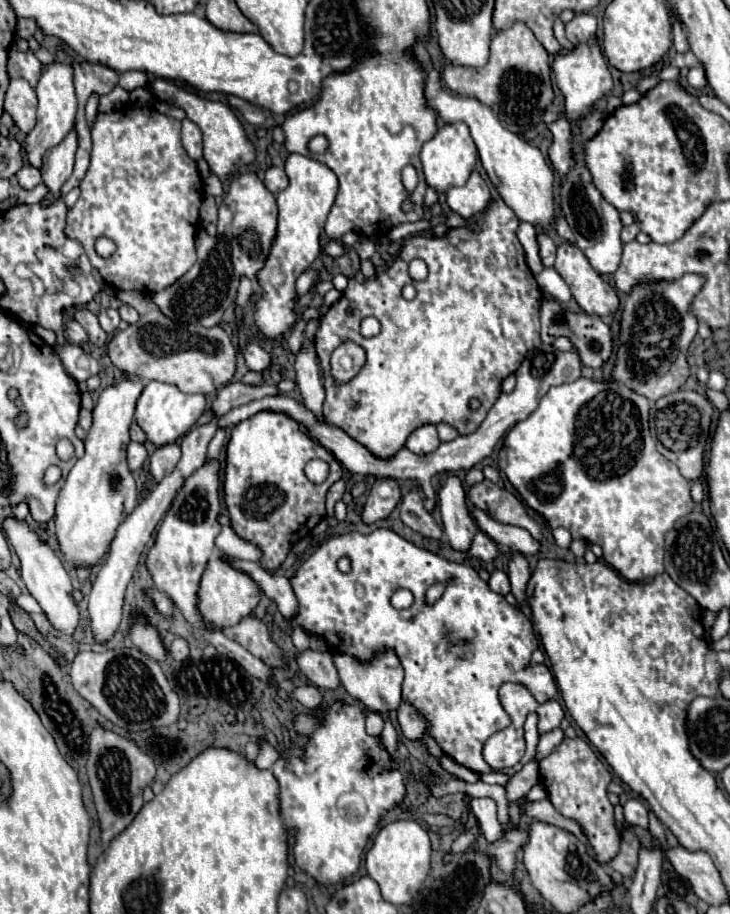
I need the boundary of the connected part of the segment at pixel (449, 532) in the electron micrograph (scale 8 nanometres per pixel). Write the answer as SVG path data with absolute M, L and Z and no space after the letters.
M449 475L437 491L437 505L445 525L445 535L457 551L467 551L473 533L477 533L477 525L469 515L465 499L467 495L463 481L457 475Z

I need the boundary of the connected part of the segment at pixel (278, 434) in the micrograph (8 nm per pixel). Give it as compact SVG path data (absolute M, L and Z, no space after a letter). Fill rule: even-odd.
M261 411L237 423L231 431L225 465L225 503L235 533L263 549L261 567L265 569L277 569L291 547L325 517L325 495L337 479L341 479L341 465L333 453L303 433L299 423L285 413ZM317 457L331 467L327 481L321 485L311 483L303 471Z

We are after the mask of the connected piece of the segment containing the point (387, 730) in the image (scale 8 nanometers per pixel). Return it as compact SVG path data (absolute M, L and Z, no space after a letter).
M385 719L385 727L383 727L383 733L381 733L381 739L383 739L385 749L389 749L389 753L393 755L395 749L397 749L397 731L393 729L389 719Z

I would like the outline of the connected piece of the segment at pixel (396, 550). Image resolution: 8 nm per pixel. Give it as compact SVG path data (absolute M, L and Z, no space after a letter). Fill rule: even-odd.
M375 529L369 535L347 533L329 539L301 565L297 575L291 577L291 585L299 599L299 611L291 619L291 625L301 625L307 633L325 637L333 653L349 653L359 661L369 661L377 649L393 649L405 669L403 699L425 713L425 719L431 723L431 737L443 753L479 775L489 773L481 757L483 743L489 735L511 725L511 717L497 695L499 687L507 681L521 683L537 703L545 703L557 695L557 683L547 665L531 665L531 655L539 647L539 641L529 619L517 607L511 607L503 595L493 593L471 565L451 563L405 541L391 529ZM341 557L351 561L351 571L339 571L337 561ZM449 577L455 581L443 591L439 601L429 605L425 601L427 587L443 583ZM397 589L409 589L413 593L415 603L409 609L399 611L391 607L389 599Z

